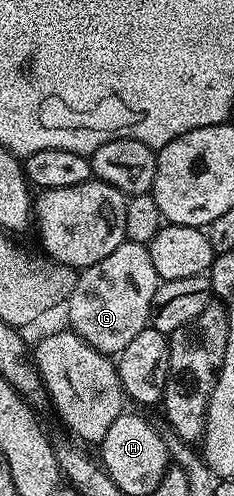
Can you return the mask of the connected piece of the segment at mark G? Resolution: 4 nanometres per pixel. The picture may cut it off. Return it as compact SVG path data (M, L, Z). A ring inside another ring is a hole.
M125 239L106 259L79 270L76 286L66 298L71 332L86 339L99 353L119 355L138 331L149 328L150 303L160 283L154 263L150 263L148 246Z

